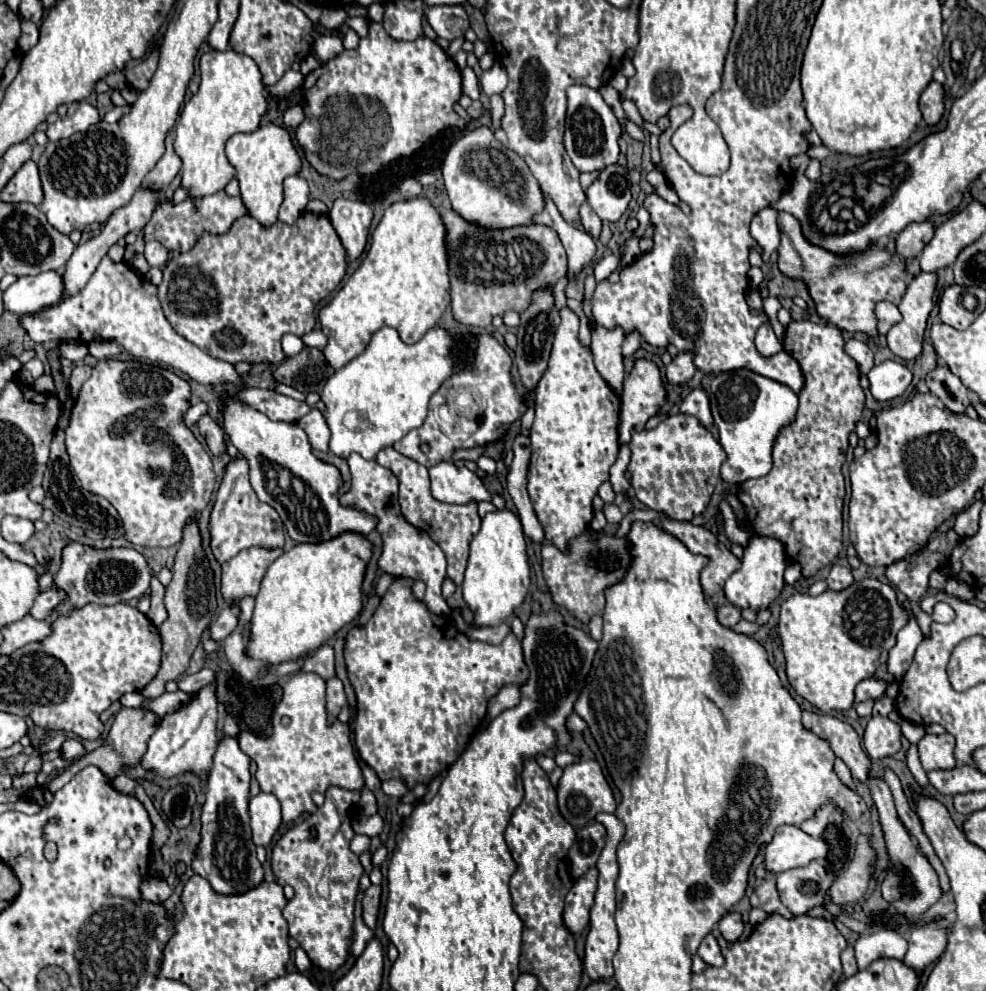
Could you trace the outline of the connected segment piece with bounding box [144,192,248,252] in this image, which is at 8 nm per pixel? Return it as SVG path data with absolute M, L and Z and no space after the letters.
M218 192L216 196L204 196L204 200L200 200L200 208L196 208L196 212L192 212L192 204L188 204L188 200L180 202L180 204L172 204L172 202L164 202L160 204L152 218L148 220L148 224L144 226L144 236L146 240L158 240L160 244L164 244L164 248L174 250L174 252L188 252L192 248L192 244L196 244L196 240L204 234L204 232L226 232L234 220L238 220L240 216L244 216L248 210L244 208L244 202L240 198L232 198L226 192Z

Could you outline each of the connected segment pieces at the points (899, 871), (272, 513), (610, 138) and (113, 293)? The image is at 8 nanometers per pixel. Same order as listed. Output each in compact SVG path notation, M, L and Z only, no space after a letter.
M868 776L866 786L870 788L874 804L880 812L880 820L882 820L884 836L886 836L886 846L888 846L888 854L890 854L890 860L892 860L892 866L886 874L886 880L882 882L882 896L898 912L904 912L906 916L918 918L942 896L942 890L938 886L938 876L936 876L934 868L930 866L930 862L918 852L918 848L912 842L912 838L908 836L906 828L898 820L898 814L896 814L896 808L894 808L894 798L892 798L892 792L890 792L888 784L882 778Z
M242 456L232 460L226 468L222 486L216 494L216 506L212 510L210 534L212 534L212 552L220 564L250 546L266 550L284 548L284 524L278 512L272 506L260 502L258 496L254 494L248 482L248 462Z
M570 86L568 88L564 146L566 146L570 160L574 162L574 166L580 172L592 172L592 170L602 168L602 158L606 158L608 164L614 164L620 154L620 148L618 148L620 134L622 134L622 126L618 124L618 118L614 116L610 106L602 100L598 90L592 90L588 86Z
M104 256L98 270L90 278L84 290L80 290L72 300L56 308L48 308L38 316L22 316L24 328L34 342L50 342L50 340L74 340L90 344L92 340L114 340L126 354L134 359L150 361L152 364L178 368L191 379L204 385L220 385L224 382L240 384L240 376L234 366L222 360L216 360L196 348L192 342L174 332L170 322L164 318L160 308L156 286L152 286L142 274L132 270L126 262L112 262L110 256Z

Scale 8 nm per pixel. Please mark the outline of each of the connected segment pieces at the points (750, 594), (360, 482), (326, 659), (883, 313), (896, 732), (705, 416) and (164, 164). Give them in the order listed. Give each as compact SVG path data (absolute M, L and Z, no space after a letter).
M754 536L750 540L748 548L744 548L742 566L724 584L724 594L726 594L728 602L732 602L738 608L750 608L754 612L766 610L778 598L780 590L784 588L782 576L784 576L786 566L788 566L788 562L784 556L784 546L778 540Z
M352 454L348 458L352 486L346 494L340 496L340 504L344 508L356 508L360 512L376 516L378 524L376 530L382 536L382 556L378 558L378 566L390 574L390 576L404 576L412 580L422 580L426 584L426 596L424 604L432 614L438 616L450 616L450 606L440 594L442 580L446 578L446 556L440 550L440 546L420 528L410 524L398 504L398 480L388 470L382 468L376 460L364 460L360 454Z
M330 644L320 646L314 654L304 660L304 672L316 672L324 680L334 678L334 648Z
M878 302L876 304L876 318L878 318L878 332L886 334L896 322L902 320L902 314L896 304L892 302Z
M872 716L868 720L868 726L864 730L864 750L870 758L886 758L894 756L902 744L900 744L902 732L896 722L892 722L886 716Z
M694 388L690 390L682 404L680 404L680 412L684 414L690 414L690 416L696 416L706 428L712 426L712 414L710 414L710 400L708 400L708 394L704 388Z
M170 132L166 136L166 152L158 160L158 164L144 176L142 188L148 188L148 190L162 194L166 190L166 186L174 180L174 176L180 172L180 166L182 166L180 158L174 152L174 134Z

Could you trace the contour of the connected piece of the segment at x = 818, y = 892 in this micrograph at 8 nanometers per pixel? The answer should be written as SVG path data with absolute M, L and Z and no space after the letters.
M812 860L804 868L792 868L778 874L778 894L782 904L796 916L806 914L810 908L824 904L824 892L830 878L822 864Z

